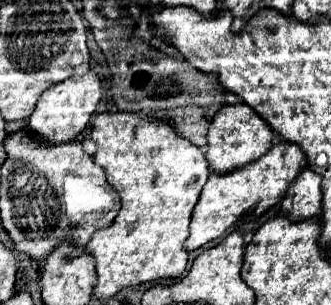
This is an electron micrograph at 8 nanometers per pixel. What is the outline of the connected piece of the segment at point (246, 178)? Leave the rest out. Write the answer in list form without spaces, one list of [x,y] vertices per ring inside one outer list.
[[[277,143],[271,147],[271,151],[267,151],[263,159],[257,159],[243,171],[233,171],[231,175],[209,175],[209,181],[201,191],[201,199],[193,209],[191,235],[183,245],[185,251],[195,251],[205,243],[221,237],[229,227],[237,223],[237,219],[247,213],[255,213],[257,217],[261,217],[285,197],[289,185],[299,177],[303,163],[305,155],[301,147],[295,147],[293,143]]]

